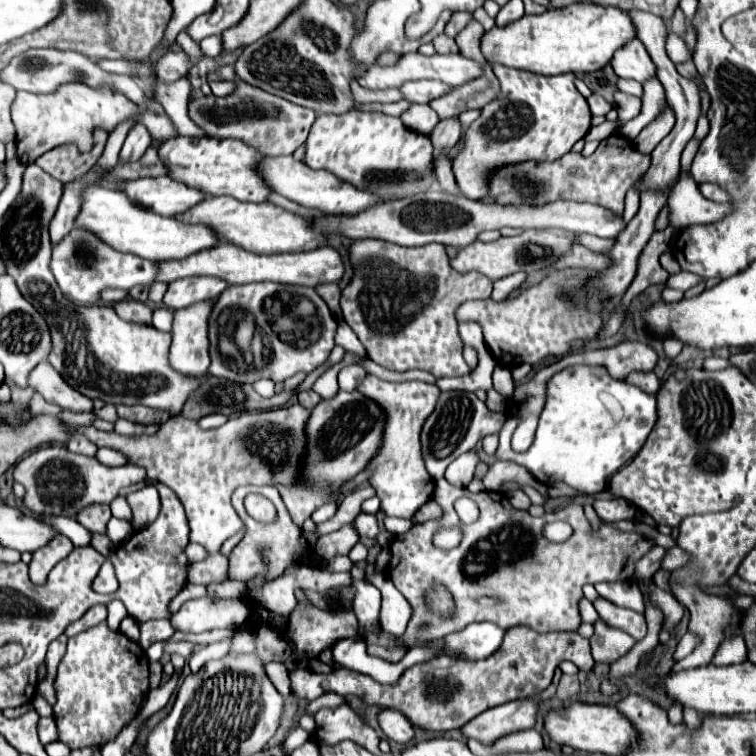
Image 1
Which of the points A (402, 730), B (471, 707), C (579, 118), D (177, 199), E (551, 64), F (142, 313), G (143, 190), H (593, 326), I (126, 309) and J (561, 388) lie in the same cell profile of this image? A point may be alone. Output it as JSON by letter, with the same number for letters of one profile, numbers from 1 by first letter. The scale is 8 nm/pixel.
{"A":1,"B":2,"C":3,"D":4,"E":5,"F":6,"G":4,"H":7,"I":6,"J":8}

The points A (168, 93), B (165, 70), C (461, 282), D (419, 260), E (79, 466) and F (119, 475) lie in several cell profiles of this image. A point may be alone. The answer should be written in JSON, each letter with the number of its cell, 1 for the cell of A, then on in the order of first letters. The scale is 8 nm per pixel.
{"A":1,"B":2,"C":3,"D":3,"E":4,"F":4}

